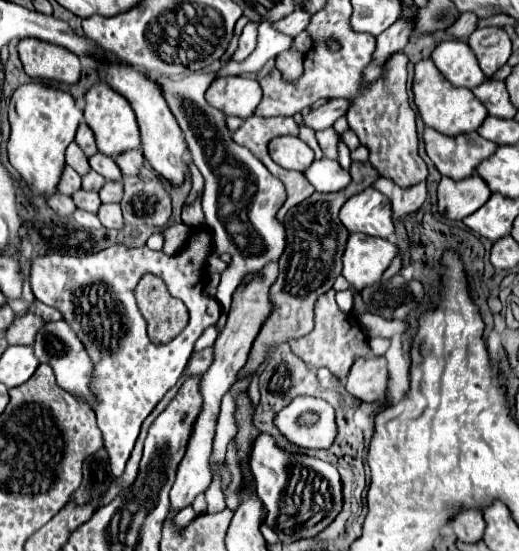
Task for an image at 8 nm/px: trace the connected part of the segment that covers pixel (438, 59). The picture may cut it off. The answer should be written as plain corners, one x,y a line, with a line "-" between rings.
445,40
441,42
433,54
431,60
439,68
439,72
457,88
473,90
479,86
487,76
477,64
475,54
463,40

